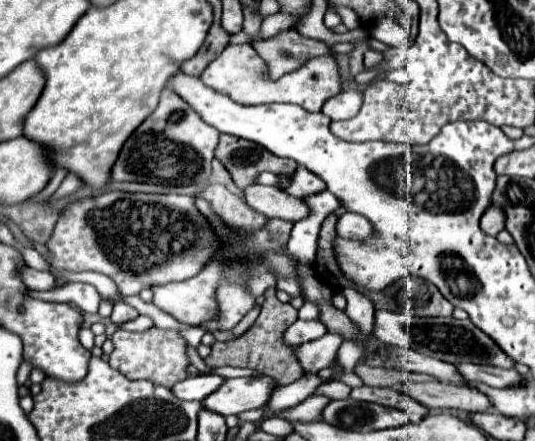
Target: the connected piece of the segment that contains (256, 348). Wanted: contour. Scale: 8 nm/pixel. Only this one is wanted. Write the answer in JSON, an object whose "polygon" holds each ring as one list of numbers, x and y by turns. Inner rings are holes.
{"polygon":[[267,288,263,296,265,296,265,300,263,300,261,314,255,320,255,324,243,336,239,336,235,340,213,342,211,354,205,358,205,364,211,368,219,368,219,366,253,368,253,370,259,370,265,376,271,376,273,380,277,380,279,386,285,386,285,384,299,380,305,374,305,370,301,368,301,364,295,356,297,348,285,344,285,340,283,340,283,334,289,328,289,324,293,324,298,319,298,311,290,303,279,302,273,288]]}

